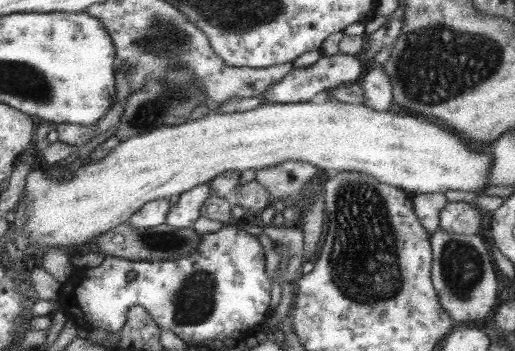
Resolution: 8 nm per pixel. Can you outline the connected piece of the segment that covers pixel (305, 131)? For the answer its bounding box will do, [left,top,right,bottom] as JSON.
[22,99,493,251]

